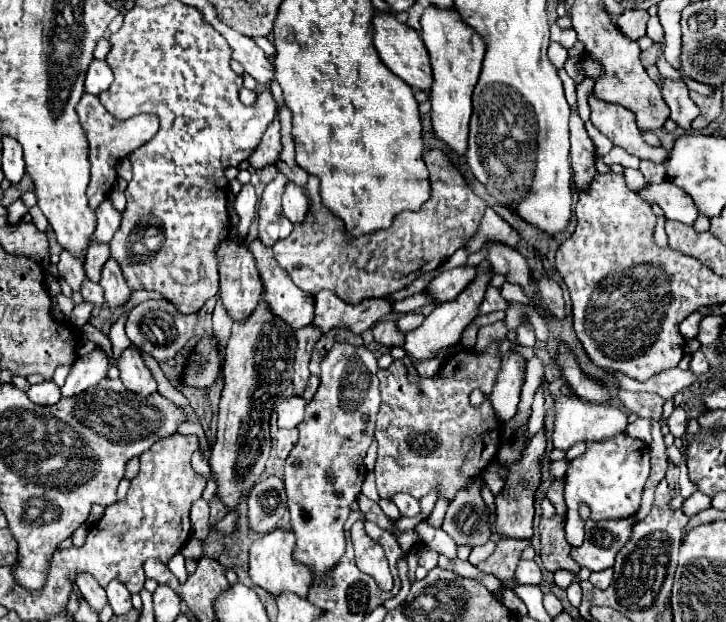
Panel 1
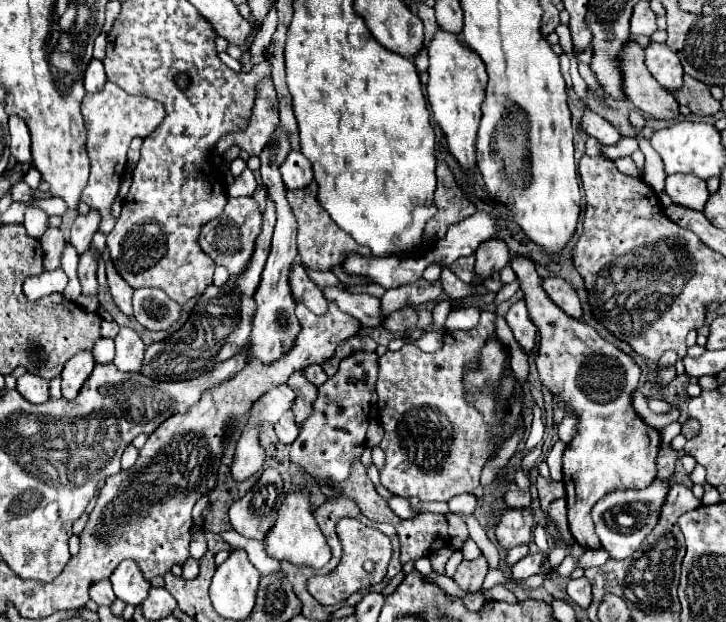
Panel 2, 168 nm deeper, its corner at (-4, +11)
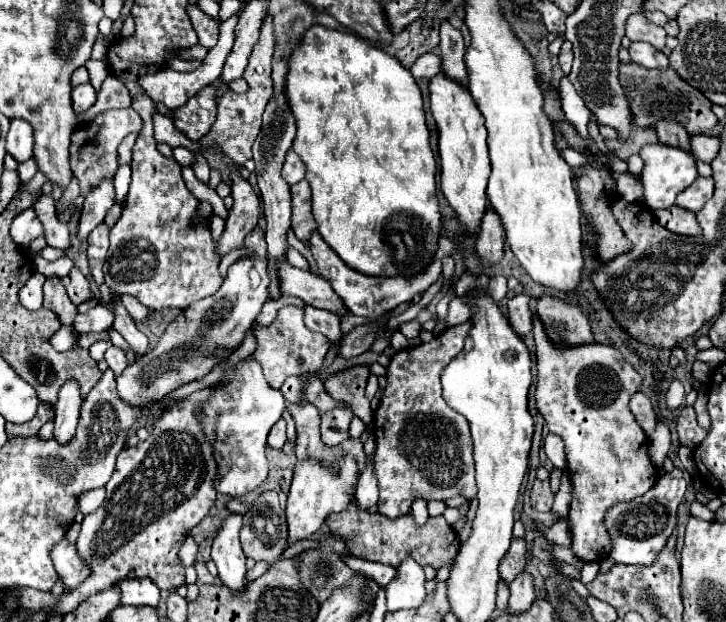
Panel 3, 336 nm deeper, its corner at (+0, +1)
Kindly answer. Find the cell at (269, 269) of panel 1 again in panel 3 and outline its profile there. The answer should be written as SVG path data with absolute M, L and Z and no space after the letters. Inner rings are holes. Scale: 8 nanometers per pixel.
M306 305L304 307L304 323L310 331L326 335L332 343L336 343L340 339L340 317L338 315L332 315L324 309Z

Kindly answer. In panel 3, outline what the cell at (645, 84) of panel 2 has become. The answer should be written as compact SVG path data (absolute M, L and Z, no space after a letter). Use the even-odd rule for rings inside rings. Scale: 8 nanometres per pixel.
M658 121L656 123L656 135L658 135L658 141L660 143L668 143L668 145L674 145L674 147L684 147L690 151L690 135L686 133L686 129L676 123L676 121Z

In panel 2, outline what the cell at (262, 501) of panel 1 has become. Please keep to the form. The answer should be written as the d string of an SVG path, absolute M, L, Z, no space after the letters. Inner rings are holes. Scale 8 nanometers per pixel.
M266 469L258 483L230 507L232 529L248 539L264 541L276 523L276 513L284 501L282 477L276 469Z

